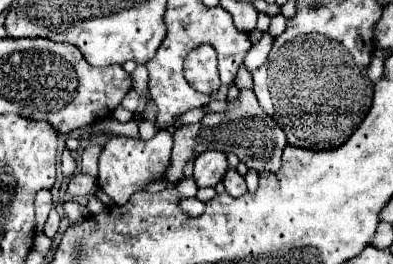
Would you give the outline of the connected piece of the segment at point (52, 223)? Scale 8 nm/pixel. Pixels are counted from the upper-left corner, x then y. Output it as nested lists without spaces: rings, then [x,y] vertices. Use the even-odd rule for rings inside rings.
[[[52,209],[44,225],[44,234],[49,238],[53,238],[55,234],[58,232],[60,221],[60,215],[57,213],[55,209]]]

